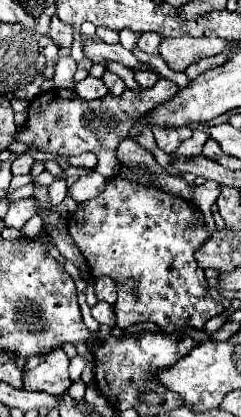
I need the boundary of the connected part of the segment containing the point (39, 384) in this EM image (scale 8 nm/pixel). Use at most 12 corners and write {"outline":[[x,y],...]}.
{"outline":[[64,350],[22,372],[24,388],[64,394],[72,384]]}

